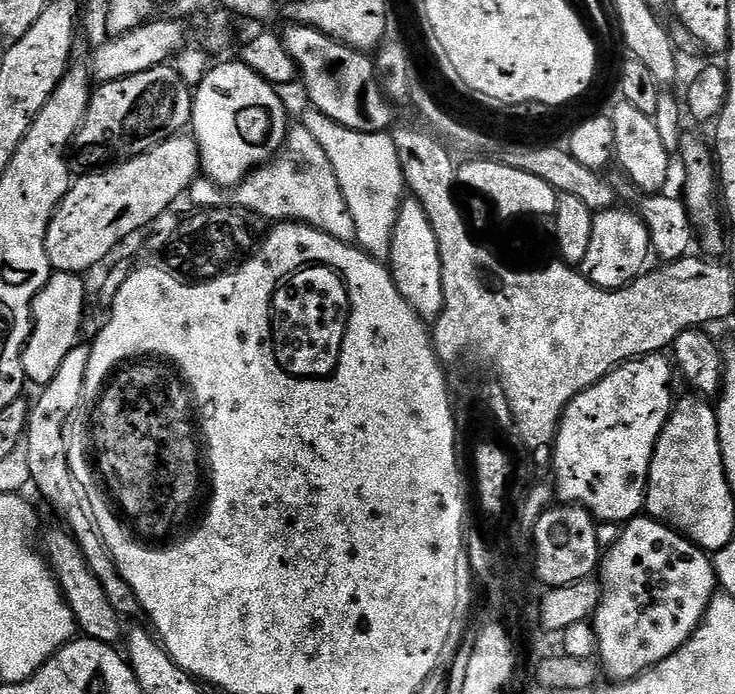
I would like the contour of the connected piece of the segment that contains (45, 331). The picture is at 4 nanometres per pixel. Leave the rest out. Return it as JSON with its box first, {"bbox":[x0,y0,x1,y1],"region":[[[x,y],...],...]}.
{"bbox":[24,271,84,386],"region":[[[53,271],[52,277],[42,286],[42,290],[32,300],[32,332],[28,336],[28,341],[24,343],[24,374],[29,381],[32,380],[36,386],[49,384],[58,374],[58,366],[62,366],[62,361],[66,359],[66,354],[70,354],[72,348],[77,347],[80,336],[80,323],[84,320],[84,284],[79,275],[75,272]]]}

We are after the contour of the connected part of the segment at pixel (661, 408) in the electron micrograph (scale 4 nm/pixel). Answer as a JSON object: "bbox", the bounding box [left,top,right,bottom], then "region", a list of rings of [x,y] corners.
{"bbox":[550,355,674,526],"region":[[[667,355],[640,356],[637,360],[628,360],[625,364],[619,364],[614,371],[606,374],[606,378],[594,382],[594,386],[582,390],[571,400],[562,414],[560,425],[556,428],[556,443],[551,447],[552,462],[550,471],[556,475],[556,480],[554,479],[554,496],[557,501],[566,504],[581,504],[586,511],[592,513],[597,521],[603,522],[605,520],[608,524],[616,524],[615,526],[623,526],[629,520],[644,512],[644,495],[648,489],[648,471],[650,470],[650,462],[654,454],[654,446],[656,445],[656,439],[662,434],[668,415],[672,413],[674,403],[674,395],[672,396],[672,372],[674,376],[674,364]]]}

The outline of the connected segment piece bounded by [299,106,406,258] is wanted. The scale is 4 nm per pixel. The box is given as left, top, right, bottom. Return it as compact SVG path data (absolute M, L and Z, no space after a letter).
M308 106L305 109L300 116L299 123L306 130L310 130L314 138L318 138L318 146L326 150L326 158L330 166L334 166L334 174L338 174L338 186L342 186L346 206L354 217L356 244L363 248L369 256L387 257L391 250L391 236L395 228L396 215L399 212L401 201L406 196L404 171L398 162L398 150L394 146L391 135L388 132L355 132L326 118L326 114L322 114L317 108Z

